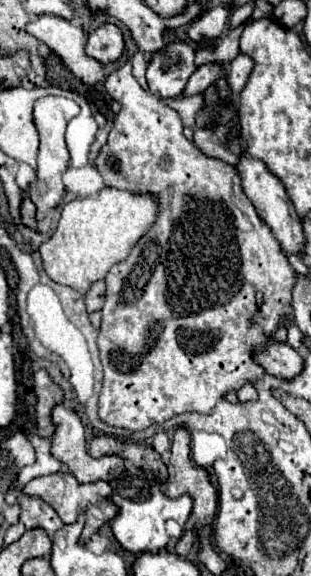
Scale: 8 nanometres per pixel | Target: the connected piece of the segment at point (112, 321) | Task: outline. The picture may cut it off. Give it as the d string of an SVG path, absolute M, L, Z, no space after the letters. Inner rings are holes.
M125 64L123 68L115 70L107 80L105 80L105 88L107 92L121 104L121 112L115 116L115 126L109 134L109 140L105 144L105 148L101 150L101 154L97 156L97 170L105 180L105 186L113 186L119 190L129 190L129 192L151 192L159 198L159 218L155 222L155 226L149 230L149 234L145 234L137 246L131 250L131 254L115 264L105 282L107 282L107 296L105 296L105 304L103 304L103 320L101 320L101 330L99 330L99 338L97 338L97 346L101 352L101 362L103 362L103 370L105 370L105 380L103 380L103 390L99 396L99 418L111 426L119 426L119 428L129 428L129 430L143 430L151 424L161 424L167 418L181 414L181 412L201 412L201 414L209 414L217 400L223 398L229 390L239 390L247 380L255 382L259 380L265 370L253 360L253 350L255 348L263 348L265 340L269 336L273 336L273 332L277 330L279 322L283 316L289 316L289 324L293 322L293 308L291 308L291 288L295 284L295 270L289 266L279 242L275 240L275 236L271 234L269 226L257 216L253 202L245 196L243 188L241 188L241 176L239 172L217 158L209 158L205 156L193 142L189 142L183 136L183 124L181 118L175 110L171 110L169 106L163 104L161 98L157 98L155 94L151 94L149 90L143 90L139 86L139 82L133 78L131 74L131 64ZM255 292L263 292L265 304L261 306L261 310L257 308L257 300L255 300Z

